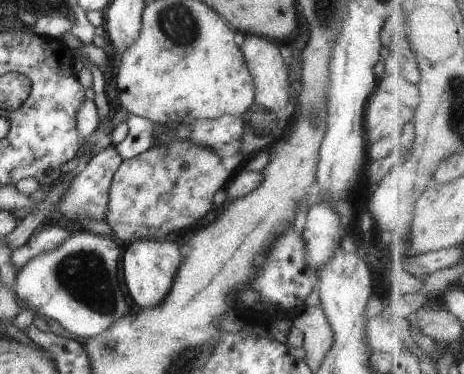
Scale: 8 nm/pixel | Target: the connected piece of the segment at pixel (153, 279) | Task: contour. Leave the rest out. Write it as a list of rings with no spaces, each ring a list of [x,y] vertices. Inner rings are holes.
[[[139,239],[127,244],[121,259],[123,281],[127,286],[127,293],[138,308],[153,309],[159,307],[161,301],[165,301],[163,297],[167,297],[167,293],[171,291],[171,283],[182,259],[178,246],[164,239]]]

